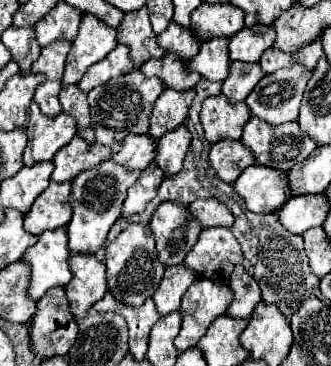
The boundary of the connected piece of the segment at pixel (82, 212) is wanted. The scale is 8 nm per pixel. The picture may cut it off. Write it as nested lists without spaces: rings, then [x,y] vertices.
[[[106,160],[96,168],[86,170],[74,178],[70,194],[72,220],[66,226],[70,254],[94,254],[100,246],[104,246],[110,226],[120,218],[126,190],[138,180],[138,176],[140,172],[130,172],[124,166]]]

